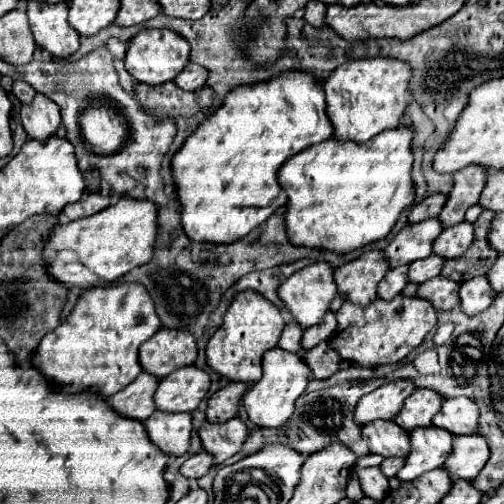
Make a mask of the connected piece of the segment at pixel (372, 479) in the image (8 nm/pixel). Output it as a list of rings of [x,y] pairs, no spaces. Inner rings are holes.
[[[379,467],[359,469],[357,471],[357,477],[359,477],[359,485],[361,485],[365,497],[371,497],[371,499],[381,501],[389,493],[387,477],[383,477],[383,473],[381,473]]]

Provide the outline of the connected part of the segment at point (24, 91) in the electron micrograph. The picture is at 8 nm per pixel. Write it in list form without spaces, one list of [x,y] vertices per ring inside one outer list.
[[[15,81],[15,83],[13,83],[13,93],[15,93],[15,97],[17,97],[21,103],[31,103],[37,91],[35,91],[29,83],[25,83],[25,81]]]

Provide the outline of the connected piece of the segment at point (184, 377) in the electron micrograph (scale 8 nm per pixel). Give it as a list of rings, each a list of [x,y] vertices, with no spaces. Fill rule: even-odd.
[[[195,365],[177,369],[175,373],[159,381],[159,387],[155,391],[155,405],[165,413],[195,411],[199,401],[207,395],[209,385],[209,375]]]

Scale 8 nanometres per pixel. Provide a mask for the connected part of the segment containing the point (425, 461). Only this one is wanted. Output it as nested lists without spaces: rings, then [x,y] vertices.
[[[427,427],[427,429],[413,429],[409,433],[411,451],[405,457],[403,469],[397,471],[399,481],[413,481],[425,471],[443,467],[443,461],[451,453],[451,433],[443,433],[443,429]]]

